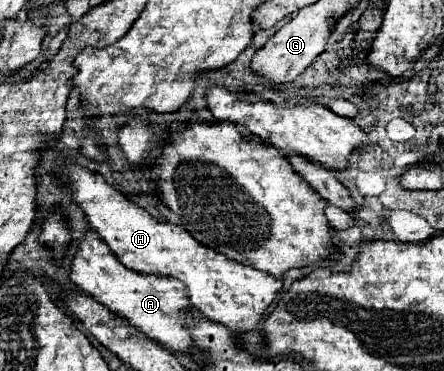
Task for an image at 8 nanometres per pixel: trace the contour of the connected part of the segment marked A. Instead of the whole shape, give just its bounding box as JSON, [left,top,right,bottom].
[70,228,192,352]

